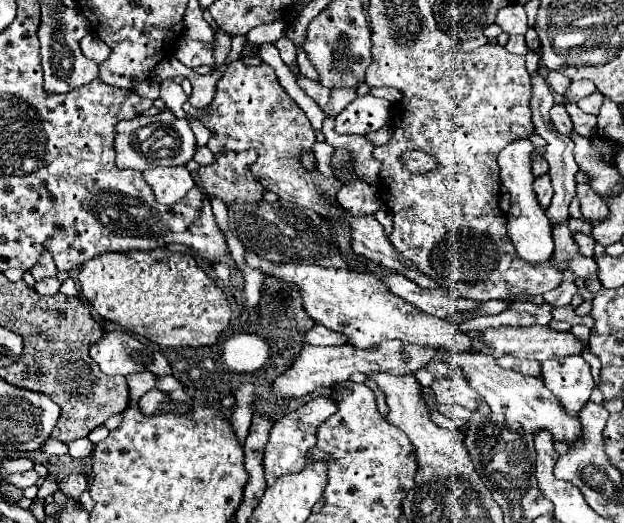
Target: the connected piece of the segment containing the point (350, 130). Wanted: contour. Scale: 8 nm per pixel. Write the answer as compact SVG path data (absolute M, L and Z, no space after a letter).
M373 95L355 97L337 117L335 133L339 135L367 135L381 129L391 119L391 103Z

